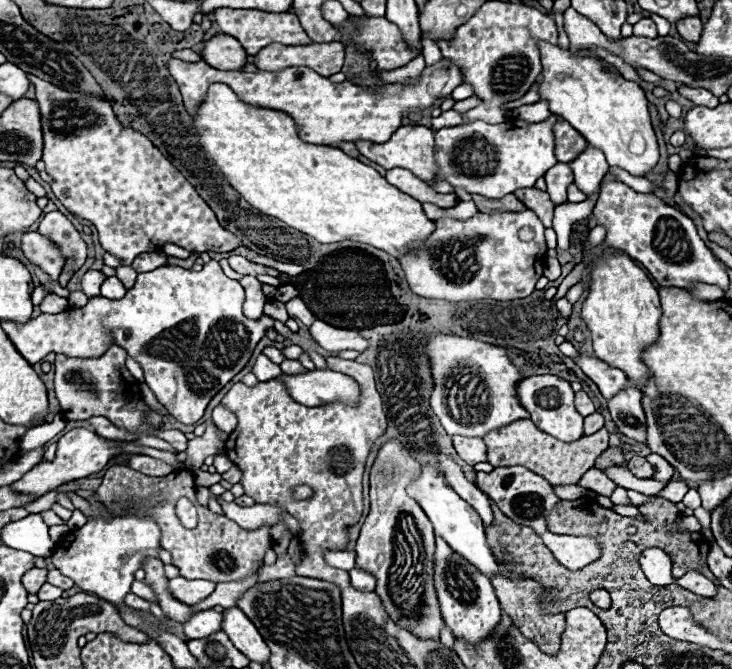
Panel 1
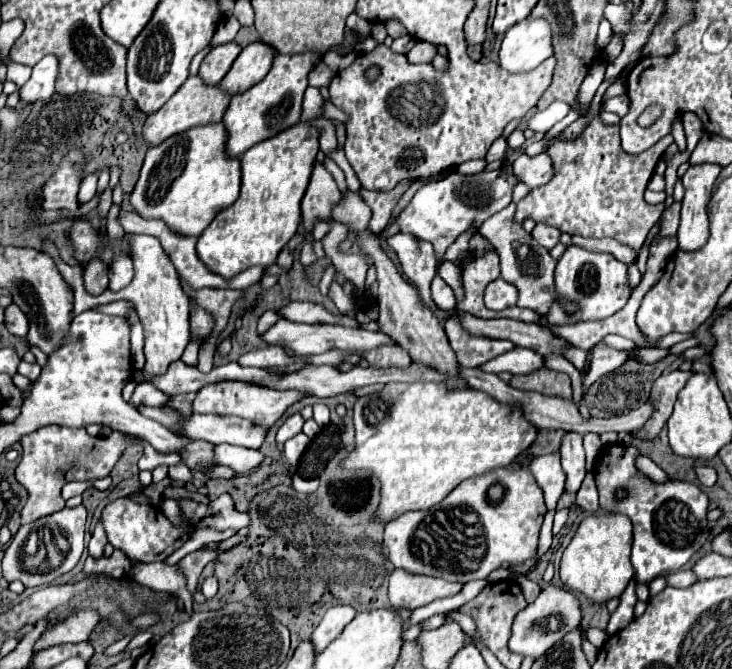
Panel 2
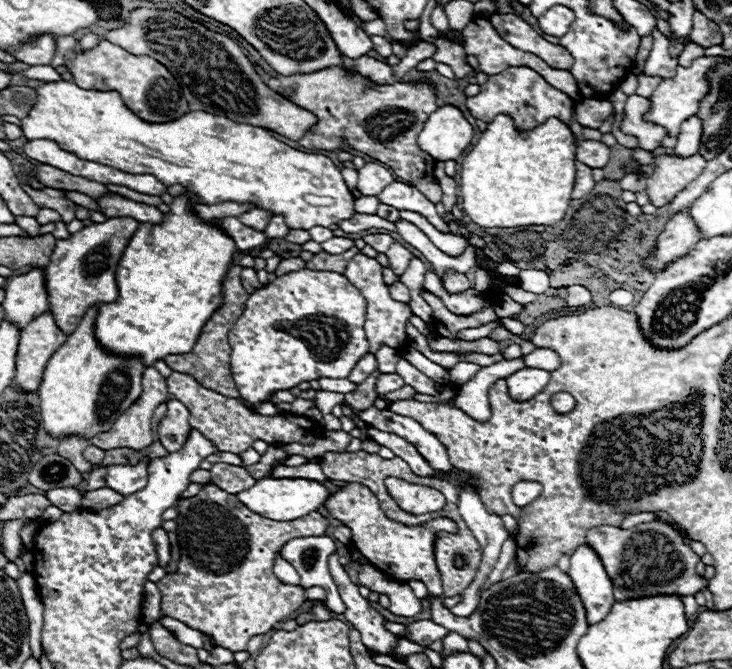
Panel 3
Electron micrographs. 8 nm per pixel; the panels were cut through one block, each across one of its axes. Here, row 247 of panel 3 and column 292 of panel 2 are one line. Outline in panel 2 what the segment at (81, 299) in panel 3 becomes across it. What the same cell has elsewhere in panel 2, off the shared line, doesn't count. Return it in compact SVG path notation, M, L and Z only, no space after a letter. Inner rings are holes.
M314 52L312 54L292 54L292 56L276 54L272 68L264 76L264 80L260 80L256 86L252 86L244 94L238 94L230 100L230 106L222 118L226 132L228 132L228 140L226 140L228 156L238 158L254 144L268 140L268 138L276 136L278 132L300 122L302 96L308 86L306 76L308 76L310 68L318 62L318 58L320 56Z

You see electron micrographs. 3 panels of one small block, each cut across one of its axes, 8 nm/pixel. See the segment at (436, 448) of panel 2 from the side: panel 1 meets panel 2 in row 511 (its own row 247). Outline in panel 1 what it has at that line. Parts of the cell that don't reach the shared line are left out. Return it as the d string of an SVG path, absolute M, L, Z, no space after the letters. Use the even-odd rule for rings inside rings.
M212 84L204 106L198 108L194 116L194 126L200 136L198 144L202 150L210 154L218 170L242 194L244 200L248 200L260 212L312 236L320 244L360 240L388 252L394 258L402 258L410 252L410 244L426 242L426 238L436 230L434 220L426 218L422 202L400 192L374 168L350 158L340 148L302 142L292 116L266 108L252 108L244 104L226 84Z

